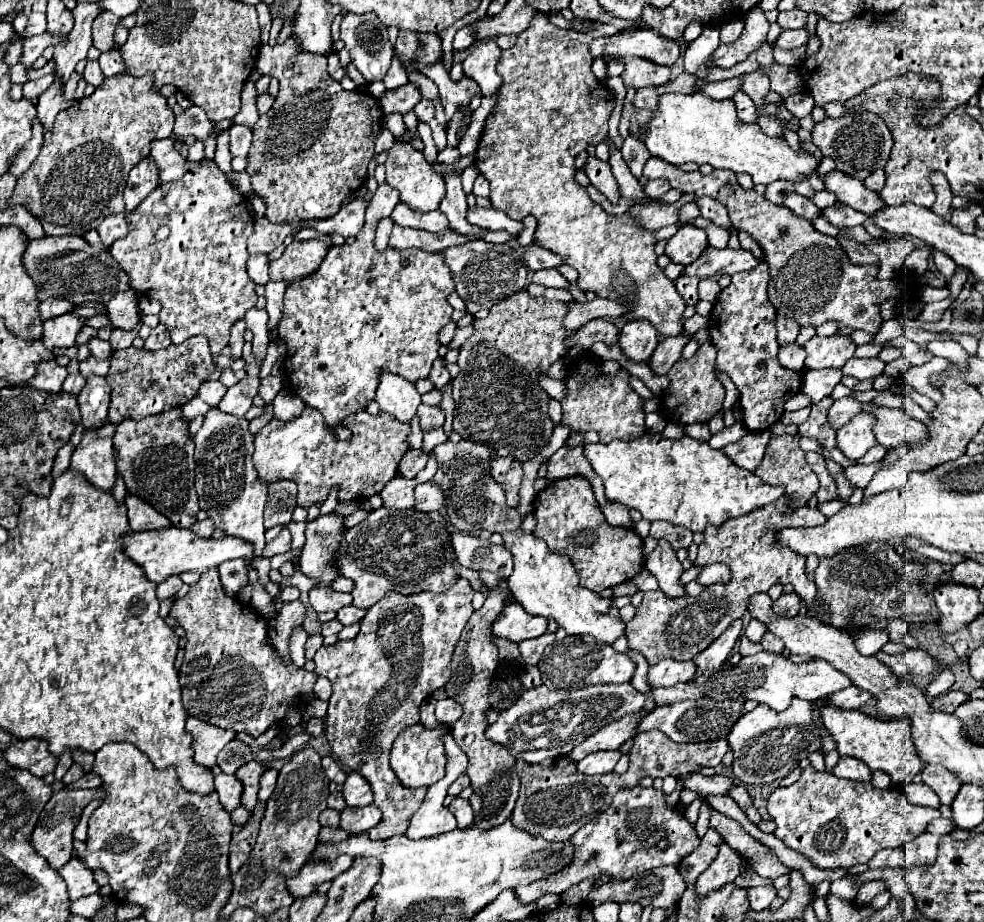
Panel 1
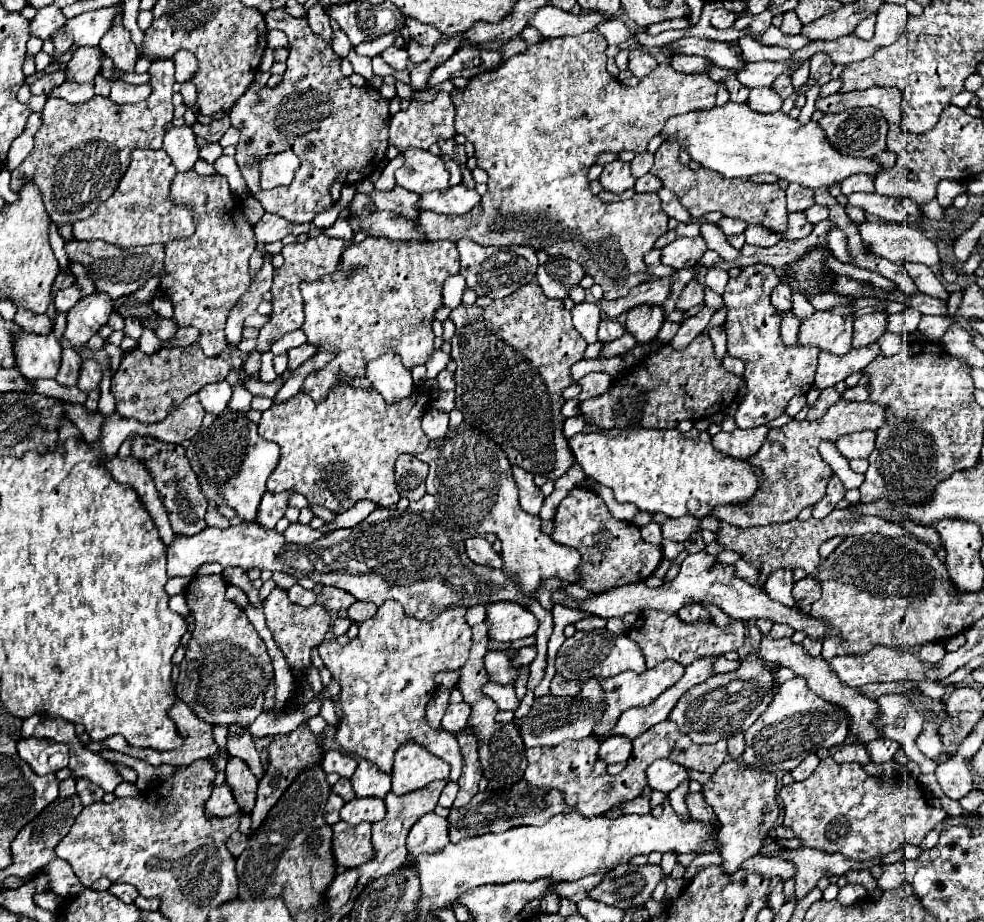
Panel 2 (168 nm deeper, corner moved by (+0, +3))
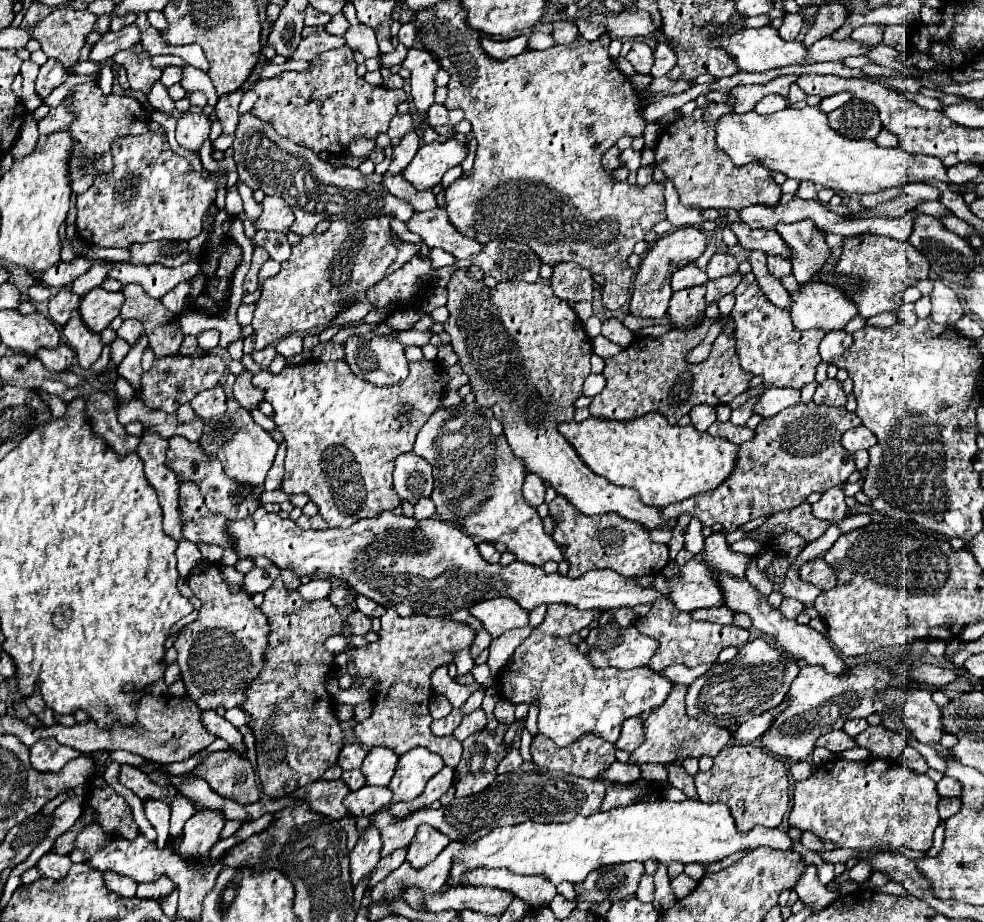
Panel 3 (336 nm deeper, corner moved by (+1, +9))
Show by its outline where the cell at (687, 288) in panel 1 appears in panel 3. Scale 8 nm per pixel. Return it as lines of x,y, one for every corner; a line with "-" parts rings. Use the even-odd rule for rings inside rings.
698,285
692,289
682,289
672,295
668,315
670,315
670,321
678,329
686,329
686,327
696,325
698,323
696,319
700,315
704,315
704,309
706,309
704,293
706,293
706,287

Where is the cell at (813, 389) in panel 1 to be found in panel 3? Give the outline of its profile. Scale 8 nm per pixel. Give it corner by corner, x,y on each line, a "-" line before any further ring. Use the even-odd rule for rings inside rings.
846,331
826,333
826,337
820,341
822,361
832,365
832,359
836,359
838,355
844,355
850,349
850,343
852,343
852,335
848,335

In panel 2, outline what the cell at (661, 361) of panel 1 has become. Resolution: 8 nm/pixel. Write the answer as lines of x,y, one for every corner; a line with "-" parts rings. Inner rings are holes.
705,305
695,317
687,319
687,321
679,327
679,331
677,331
677,335
673,337
671,345
673,345
675,349
679,349
679,347
687,347
699,333
703,333
703,329
709,325
713,313
715,313
715,309
709,309
709,307

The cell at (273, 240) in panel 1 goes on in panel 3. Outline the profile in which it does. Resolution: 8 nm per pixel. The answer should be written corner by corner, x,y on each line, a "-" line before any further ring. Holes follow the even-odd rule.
266,197
262,201
262,215
258,219
258,229
264,231
284,231
294,223
294,213
282,197

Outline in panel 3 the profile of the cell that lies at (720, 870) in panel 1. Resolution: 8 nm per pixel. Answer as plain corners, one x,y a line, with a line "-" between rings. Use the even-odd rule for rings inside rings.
746,743
746,745
730,745
722,749
710,771
694,775
698,797
706,801
722,801
730,807
734,823
738,831
746,833
752,831
754,825
764,827
778,827
784,813
790,807
788,797
788,777
782,759
762,751
760,747

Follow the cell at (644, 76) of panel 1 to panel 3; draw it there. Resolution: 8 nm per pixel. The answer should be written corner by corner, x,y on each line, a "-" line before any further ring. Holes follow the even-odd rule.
634,41
630,53
626,55
626,59
632,63
636,73
650,73
652,65
654,65
654,51
648,43

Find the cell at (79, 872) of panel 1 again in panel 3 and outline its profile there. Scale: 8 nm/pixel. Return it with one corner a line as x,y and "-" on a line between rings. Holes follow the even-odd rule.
46,853
42,855
42,859
36,863
38,871
42,877
46,879
64,879
64,875
70,871
72,861
68,855
58,855
58,853

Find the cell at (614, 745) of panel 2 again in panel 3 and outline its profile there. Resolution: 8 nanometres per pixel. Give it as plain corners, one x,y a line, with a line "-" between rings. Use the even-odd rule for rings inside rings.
630,717
626,719
626,723
622,723
622,731
620,731
620,739
616,741
616,749
622,751
634,751
644,739
644,731
642,731
642,717

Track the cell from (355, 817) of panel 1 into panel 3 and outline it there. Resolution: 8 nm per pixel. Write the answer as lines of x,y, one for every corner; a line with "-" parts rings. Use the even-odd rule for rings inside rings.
364,785
358,791
350,791
344,799
344,807
354,817
368,817
376,811
382,811
390,805
392,791
388,787
368,787

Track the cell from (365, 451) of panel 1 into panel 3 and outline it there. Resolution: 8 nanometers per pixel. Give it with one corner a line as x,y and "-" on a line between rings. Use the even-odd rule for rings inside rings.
310,359
304,365
286,365
282,373
258,371
252,375
254,387
266,391
266,401
274,407
272,421
288,443
286,471
280,489
284,493
308,493
318,505
322,519
328,527
346,529
360,519
376,517
382,511
390,511
400,505
400,497
392,487
394,459
400,453
412,451
414,439
426,419
438,409
444,395
440,383
440,363
438,361
418,361
410,363
410,375
402,385
376,387
358,379
346,361
318,361

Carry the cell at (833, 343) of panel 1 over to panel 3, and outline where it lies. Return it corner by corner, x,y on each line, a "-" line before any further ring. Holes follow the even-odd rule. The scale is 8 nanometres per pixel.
804,283
802,291
794,293
792,299
794,307
790,309
790,315
798,331
808,331
808,329
822,329
826,333
842,331
858,315
858,307
854,307
854,303
850,303
850,299
840,289
824,283

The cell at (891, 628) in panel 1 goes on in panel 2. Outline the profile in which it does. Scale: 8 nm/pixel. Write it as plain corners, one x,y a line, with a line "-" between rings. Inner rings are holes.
930,679
918,681
918,688
923,694
933,699
941,700
945,694
945,689

